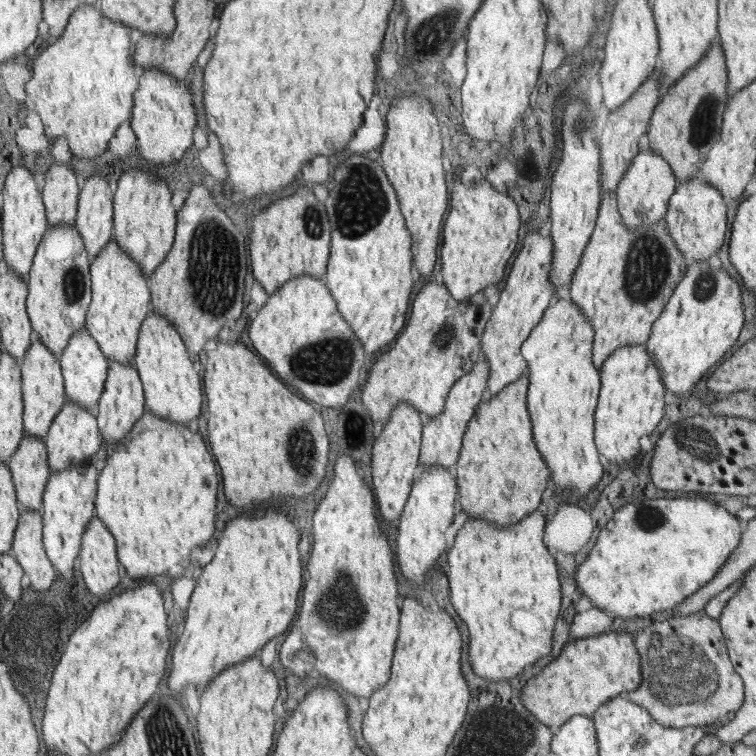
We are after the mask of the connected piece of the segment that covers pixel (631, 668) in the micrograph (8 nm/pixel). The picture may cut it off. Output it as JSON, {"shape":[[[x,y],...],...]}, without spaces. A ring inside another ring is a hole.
{"shape":[[[609,630],[566,643],[558,658],[528,680],[522,692],[522,704],[556,733],[570,718],[577,715],[592,717],[611,698],[633,692],[642,679],[641,655],[635,645],[635,636]]]}

